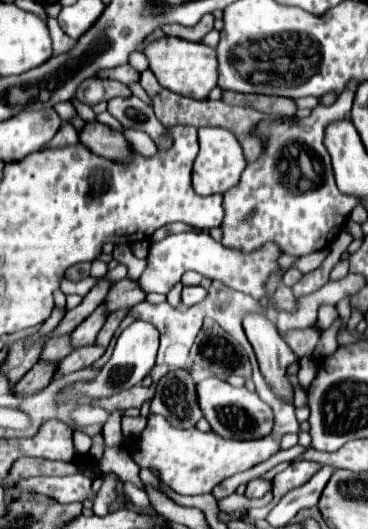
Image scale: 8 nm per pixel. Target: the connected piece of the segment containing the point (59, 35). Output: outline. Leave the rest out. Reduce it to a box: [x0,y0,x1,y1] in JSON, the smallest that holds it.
[47,19,75,55]

